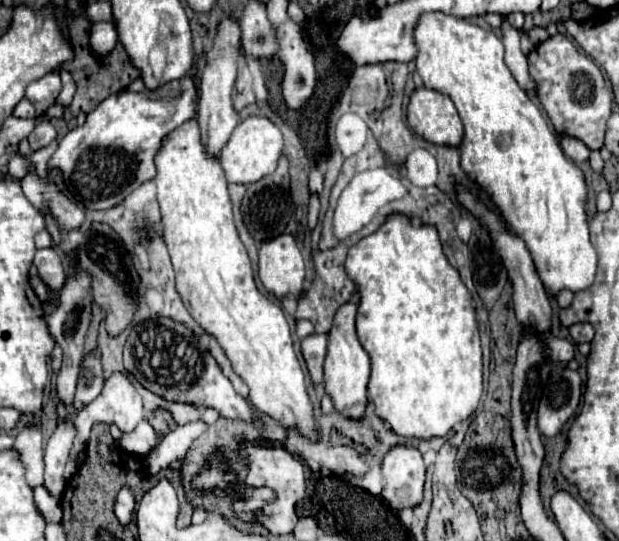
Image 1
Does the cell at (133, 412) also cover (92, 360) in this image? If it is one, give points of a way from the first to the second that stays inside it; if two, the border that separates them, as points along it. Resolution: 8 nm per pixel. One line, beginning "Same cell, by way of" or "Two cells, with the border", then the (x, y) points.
Two cells, with the border (75, 414), (80, 413), (87, 405), (90, 405), (90, 402), (99, 397), (106, 378)

